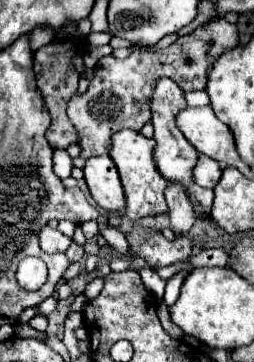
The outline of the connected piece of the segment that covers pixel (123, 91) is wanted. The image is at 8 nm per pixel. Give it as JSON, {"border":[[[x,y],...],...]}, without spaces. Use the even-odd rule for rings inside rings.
{"border":[[[217,19],[209,25],[195,29],[185,37],[179,37],[167,49],[133,49],[127,59],[115,59],[113,55],[99,59],[89,89],[79,97],[71,97],[67,105],[67,115],[77,129],[81,147],[81,153],[73,159],[73,165],[83,167],[89,157],[107,155],[111,151],[113,133],[125,127],[141,131],[141,127],[151,119],[149,103],[153,97],[155,83],[161,77],[189,81],[191,91],[205,89],[207,69],[211,67],[211,63],[219,57],[219,53],[233,49],[237,43],[237,25],[231,25],[225,19]]]}

